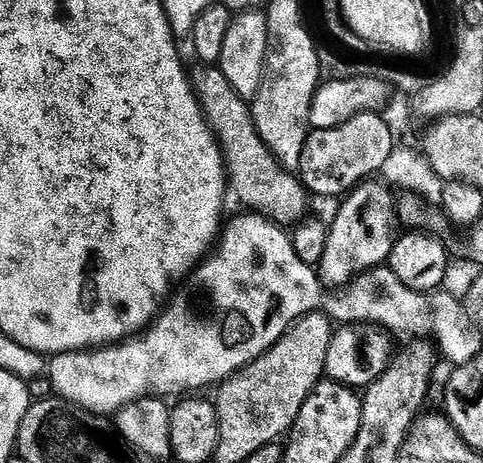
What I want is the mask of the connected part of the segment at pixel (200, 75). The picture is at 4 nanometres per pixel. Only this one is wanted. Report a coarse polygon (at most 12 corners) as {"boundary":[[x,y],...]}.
{"boundary":[[220,66],[192,72],[232,194],[267,217],[280,206],[271,152]]}

